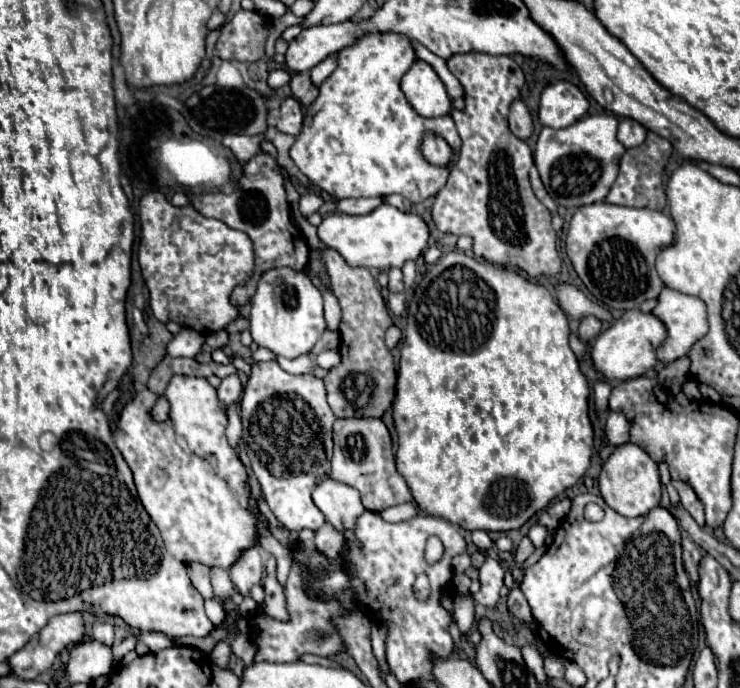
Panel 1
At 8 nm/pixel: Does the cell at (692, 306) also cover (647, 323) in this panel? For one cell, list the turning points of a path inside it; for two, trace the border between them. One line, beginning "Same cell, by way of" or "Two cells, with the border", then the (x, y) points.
Two cells, with the border (653, 312), (653, 315), (659, 317), (667, 328), (667, 338), (664, 338), (664, 343), (657, 349), (656, 354), (660, 364)

